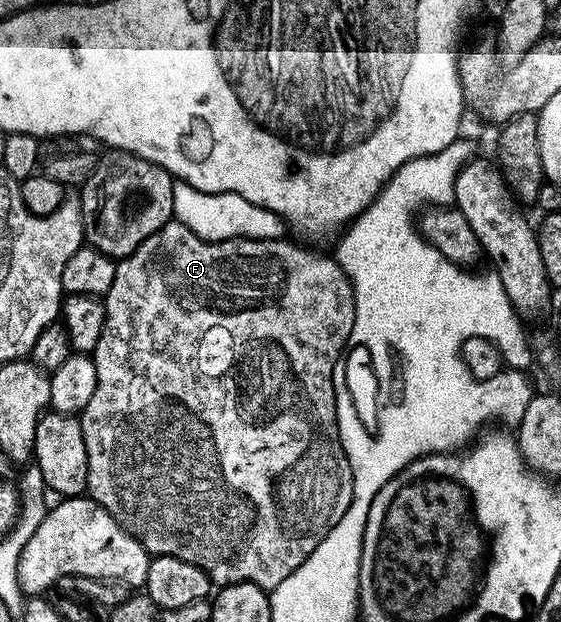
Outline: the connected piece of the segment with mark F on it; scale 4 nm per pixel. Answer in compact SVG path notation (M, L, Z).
M171 219L155 235L143 239L139 247L130 255L122 257L117 261L115 271L115 283L111 283L111 291L104 295L105 303L105 326L103 335L99 335L99 343L91 354L95 363L95 395L91 395L91 403L79 415L81 426L83 427L83 441L87 443L87 490L88 496L94 501L98 501L103 508L110 513L116 521L125 528L153 557L178 557L187 563L195 563L195 567L209 576L210 582L214 586L234 585L235 583L255 583L260 589L271 591L291 575L319 547L319 543L343 519L347 507L351 507L351 499L355 491L353 482L353 468L347 459L347 455L341 446L341 436L337 426L337 404L335 403L335 387L333 386L333 372L337 366L337 361L345 349L347 339L351 335L351 327L355 323L355 295L353 294L353 283L349 276L343 271L343 267L332 256L324 257L321 253L316 253L313 249L304 249L301 245L292 245L289 239L278 239L276 241L247 241L238 239L236 241L204 241L199 235L195 235L186 227L182 221Z

